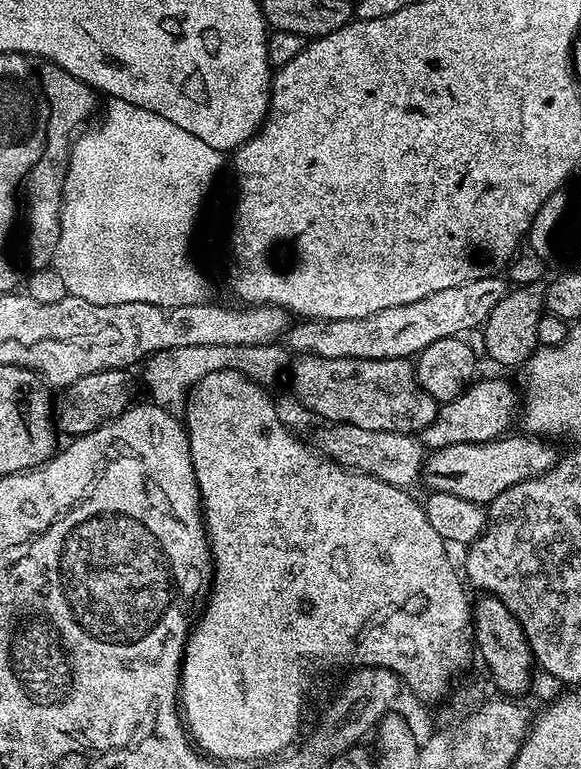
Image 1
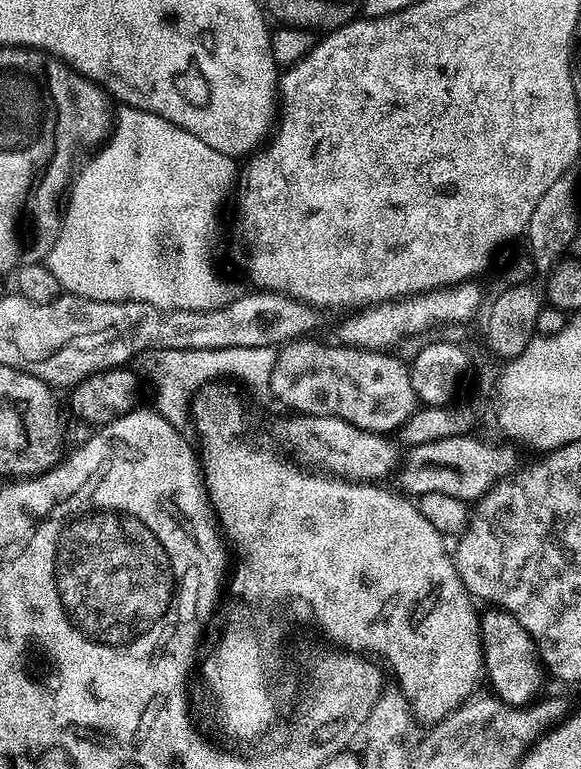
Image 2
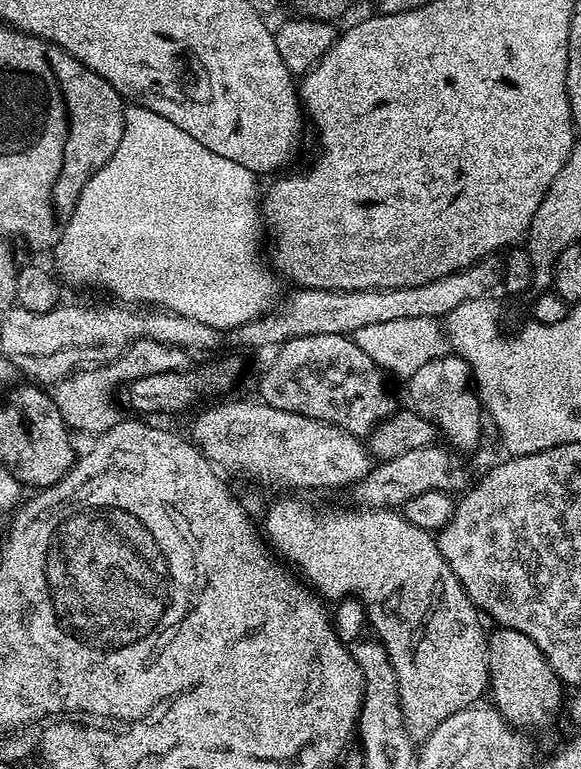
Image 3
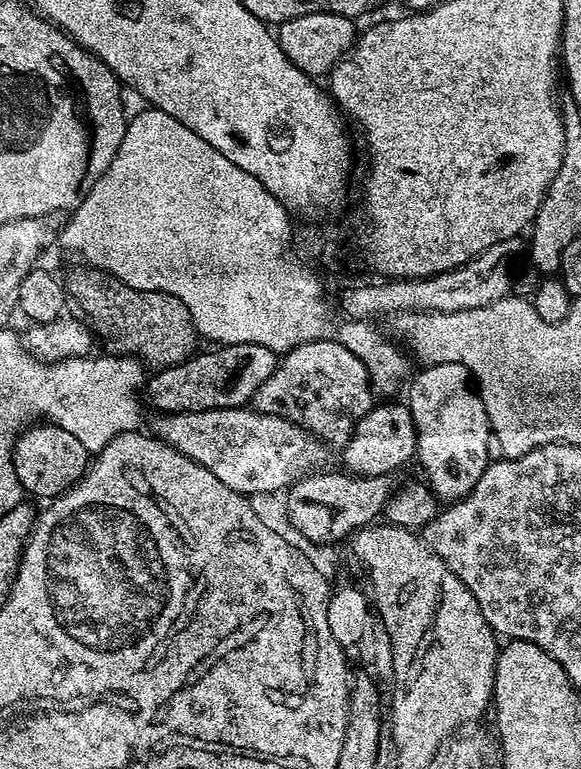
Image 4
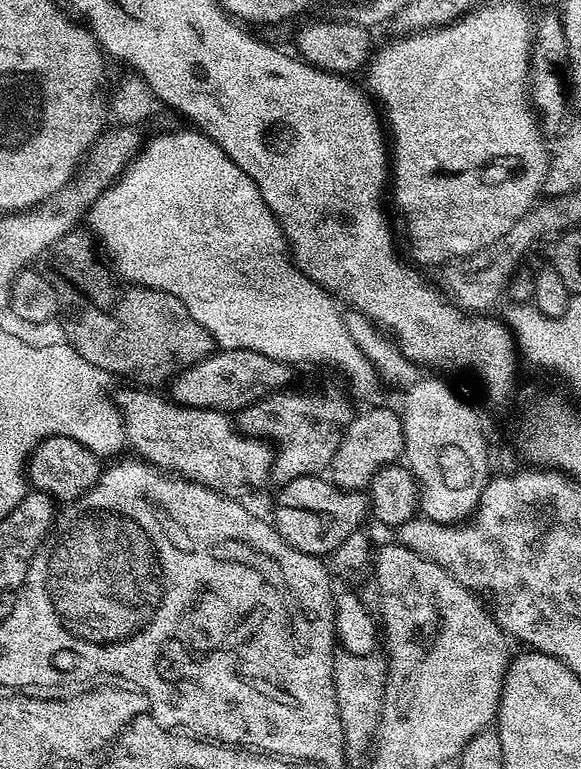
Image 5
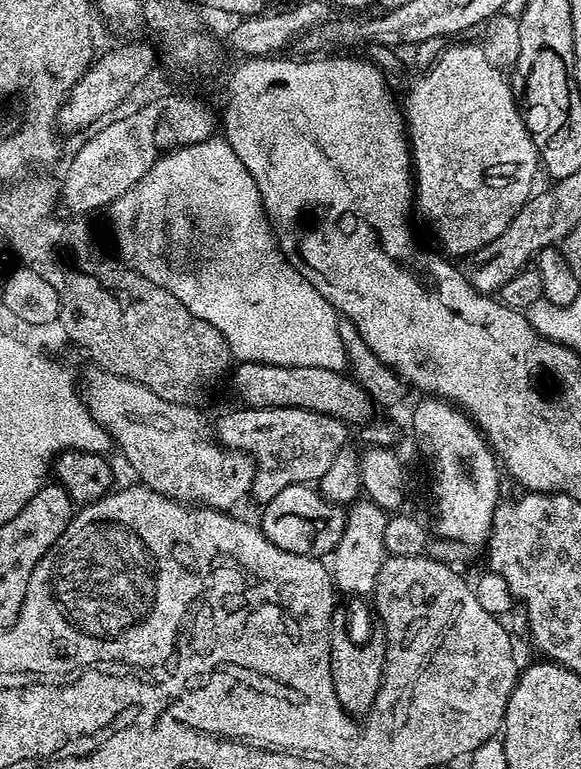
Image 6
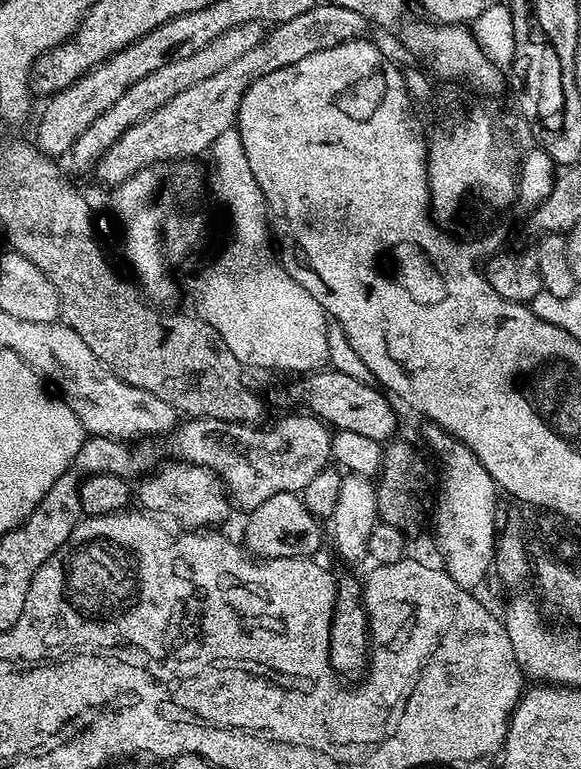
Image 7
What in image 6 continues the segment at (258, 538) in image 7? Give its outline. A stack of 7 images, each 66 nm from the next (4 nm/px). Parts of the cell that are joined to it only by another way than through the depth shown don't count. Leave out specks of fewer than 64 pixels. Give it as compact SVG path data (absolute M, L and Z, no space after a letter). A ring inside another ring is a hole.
M306 484L286 486L282 494L274 494L269 504L263 505L264 517L258 520L258 527L274 546L290 554L324 558L338 546L342 536L345 509L339 504L330 504L315 487Z

